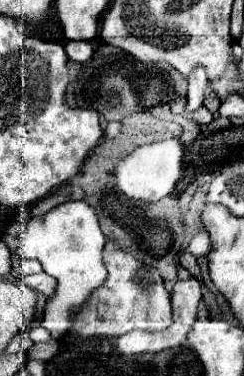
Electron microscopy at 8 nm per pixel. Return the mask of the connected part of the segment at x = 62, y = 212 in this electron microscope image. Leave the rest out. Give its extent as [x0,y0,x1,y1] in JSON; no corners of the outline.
[17,201,107,339]

